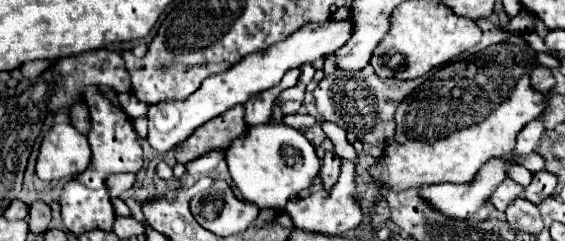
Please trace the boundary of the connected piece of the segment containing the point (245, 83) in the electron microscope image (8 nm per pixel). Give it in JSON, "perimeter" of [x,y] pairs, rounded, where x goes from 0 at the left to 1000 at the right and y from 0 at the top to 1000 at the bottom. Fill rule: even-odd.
{"perimeter":[[[581,79],[573,95],[545,95],[545,104],[531,112],[524,137],[517,137],[506,170],[474,195],[471,212],[435,228],[425,261],[418,261],[404,295],[368,320],[354,353],[354,369],[343,378],[333,411],[326,411],[326,419],[287,419],[287,427],[265,436],[265,461],[262,461],[262,502],[265,502],[262,593],[280,635],[294,635],[294,627],[315,610],[322,585],[329,585],[365,502],[379,494],[382,477],[396,469],[400,452],[407,452],[414,436],[435,427],[442,402],[492,353],[506,295],[513,295],[520,278],[535,278],[538,261],[552,261],[566,237],[581,237],[584,220],[602,203],[619,154],[623,154],[623,87],[619,79],[612,79],[612,87]]]}

